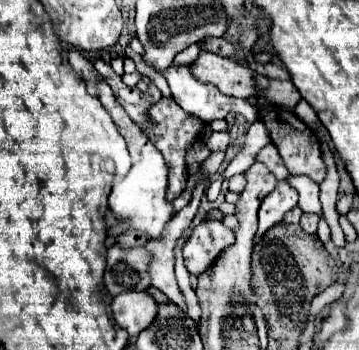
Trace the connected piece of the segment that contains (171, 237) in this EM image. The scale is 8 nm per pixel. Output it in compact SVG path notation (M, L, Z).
M224 151L210 153L210 157L208 157L206 161L202 161L202 165L200 165L202 175L200 175L200 181L196 183L196 187L194 187L194 191L192 191L190 203L174 215L174 221L164 229L164 233L162 233L162 237L160 237L158 241L150 241L150 243L144 245L144 249L146 249L148 255L150 255L148 271L150 271L150 281L152 281L152 285L158 287L168 299L172 299L174 303L178 303L180 309L184 309L184 311L186 311L184 297L182 297L182 293L180 293L180 289L178 289L178 285L176 285L176 277L174 277L174 245L176 245L178 237L182 235L182 231L192 223L192 219L194 219L194 215L196 215L196 209L198 209L198 205L200 205L200 199L202 199L202 195L204 195L204 191L206 191L206 187L208 187L208 183L210 183L210 175L214 175L214 173L218 171L218 167L220 167L222 161L224 161Z

